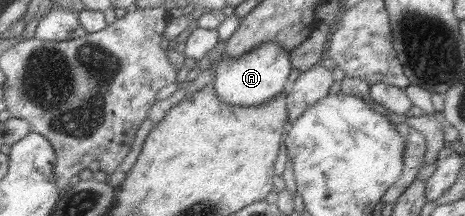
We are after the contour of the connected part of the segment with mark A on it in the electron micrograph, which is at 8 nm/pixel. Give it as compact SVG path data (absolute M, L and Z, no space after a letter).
M265 42L253 48L251 52L243 54L241 58L229 58L224 55L217 64L213 79L220 100L235 106L259 106L288 92L287 78L294 68L291 52L285 50L279 42Z

